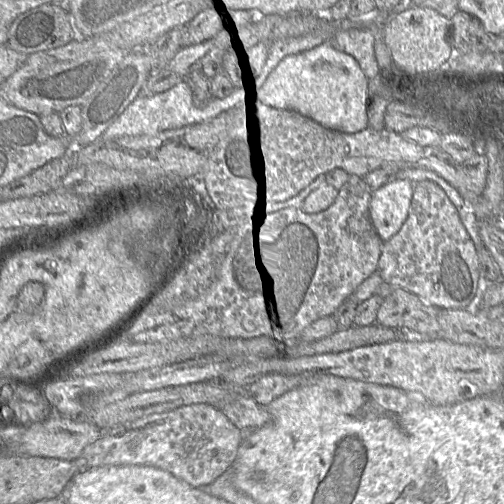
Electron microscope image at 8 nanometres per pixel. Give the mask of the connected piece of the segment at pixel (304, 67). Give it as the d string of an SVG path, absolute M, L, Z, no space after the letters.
M328 41L282 59L263 87L262 98L279 108L295 110L325 128L343 133L356 133L368 128L368 82L369 79L355 58L335 49Z

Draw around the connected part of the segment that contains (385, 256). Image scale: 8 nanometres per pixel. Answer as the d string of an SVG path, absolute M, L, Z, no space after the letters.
M435 182L414 184L408 217L400 230L384 242L378 273L385 283L404 288L439 309L475 305L483 287L479 254L456 207Z

